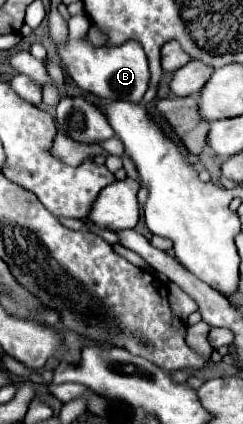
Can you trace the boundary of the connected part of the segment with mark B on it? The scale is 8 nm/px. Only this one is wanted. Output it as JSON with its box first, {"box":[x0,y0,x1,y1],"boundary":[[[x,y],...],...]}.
{"box":[56,16,150,102],"boundary":[[[72,16],[68,20],[68,40],[56,46],[64,72],[72,80],[76,80],[82,90],[88,90],[94,96],[140,102],[150,82],[148,58],[142,46],[134,40],[128,40],[120,46],[92,46],[86,38],[88,26],[90,26],[88,16]]]}

